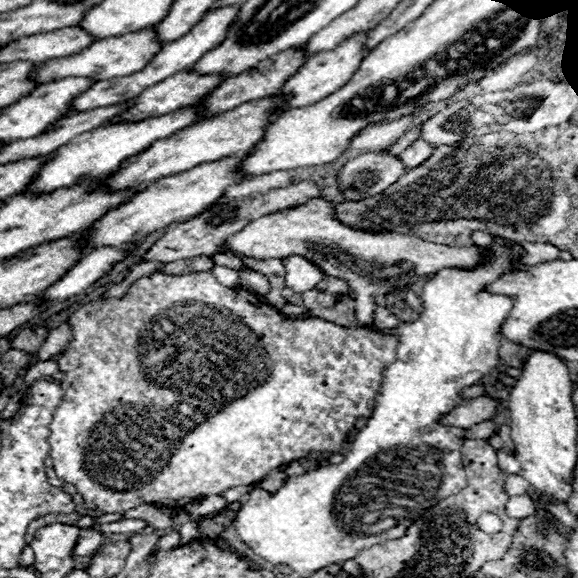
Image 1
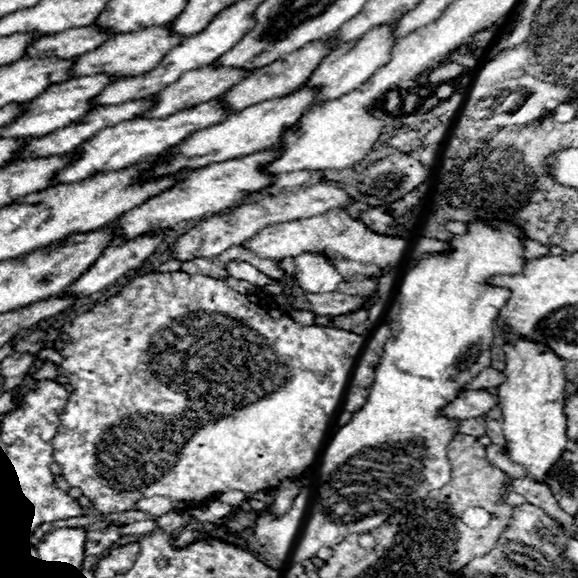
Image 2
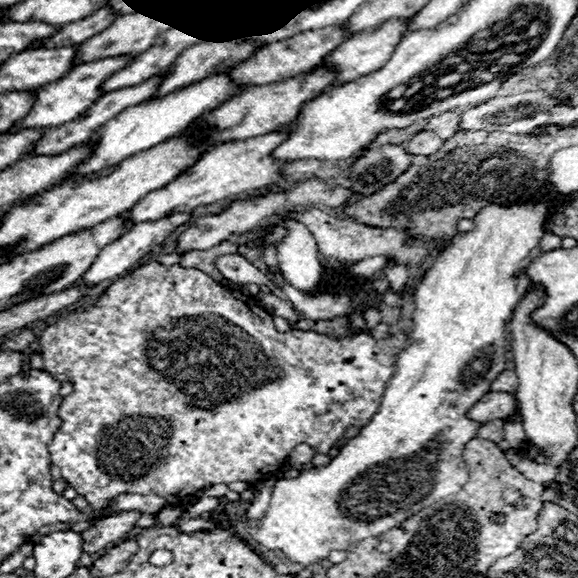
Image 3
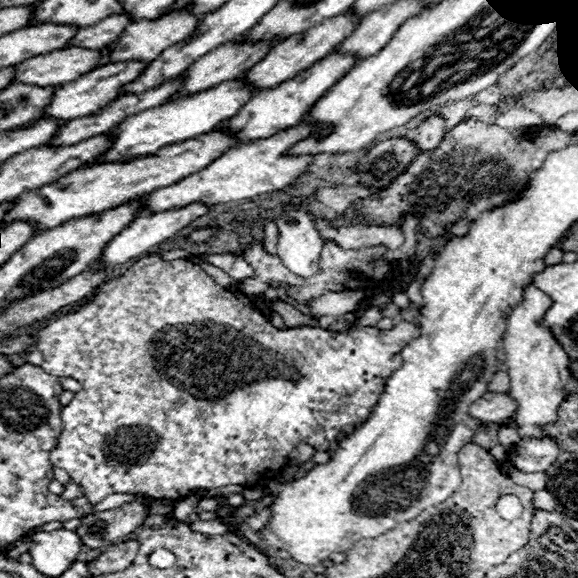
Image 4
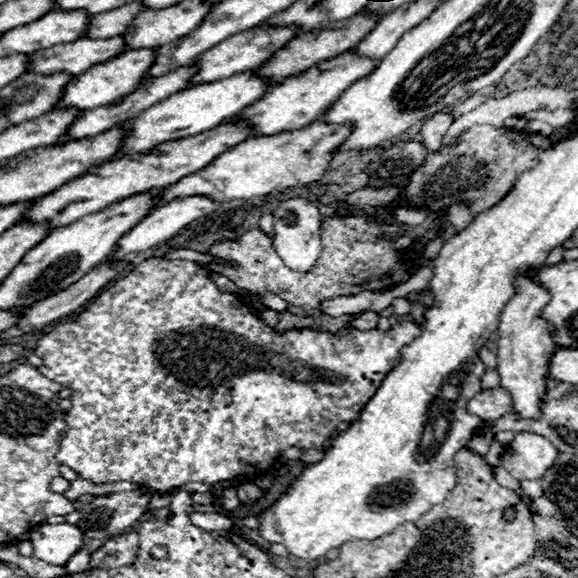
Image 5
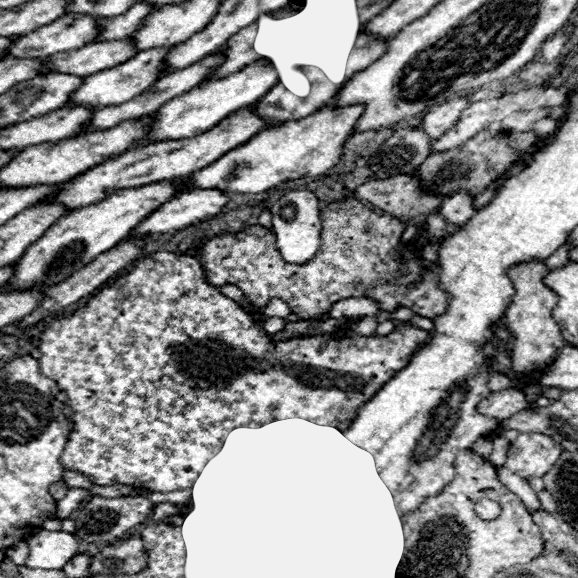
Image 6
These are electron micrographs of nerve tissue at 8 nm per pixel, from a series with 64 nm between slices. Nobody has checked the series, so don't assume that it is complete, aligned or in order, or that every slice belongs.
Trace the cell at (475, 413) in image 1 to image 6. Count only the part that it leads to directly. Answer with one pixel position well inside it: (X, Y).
(501, 405)

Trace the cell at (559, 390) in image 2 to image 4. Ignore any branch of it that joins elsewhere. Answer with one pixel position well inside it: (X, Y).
(539, 369)

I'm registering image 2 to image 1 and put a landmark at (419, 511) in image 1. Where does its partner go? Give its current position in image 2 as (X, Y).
(401, 503)

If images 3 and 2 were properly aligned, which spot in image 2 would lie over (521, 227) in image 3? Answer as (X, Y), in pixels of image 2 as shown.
(509, 234)

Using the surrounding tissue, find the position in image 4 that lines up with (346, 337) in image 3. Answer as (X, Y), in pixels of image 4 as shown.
(350, 328)

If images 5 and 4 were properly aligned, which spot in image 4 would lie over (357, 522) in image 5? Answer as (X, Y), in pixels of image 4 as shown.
(358, 519)

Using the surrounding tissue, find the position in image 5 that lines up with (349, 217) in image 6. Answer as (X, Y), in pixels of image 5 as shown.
(351, 221)

